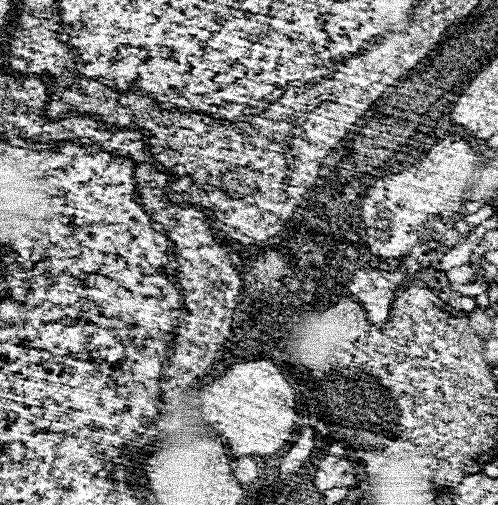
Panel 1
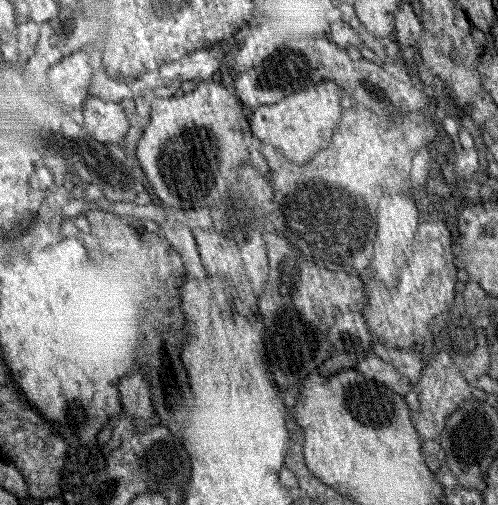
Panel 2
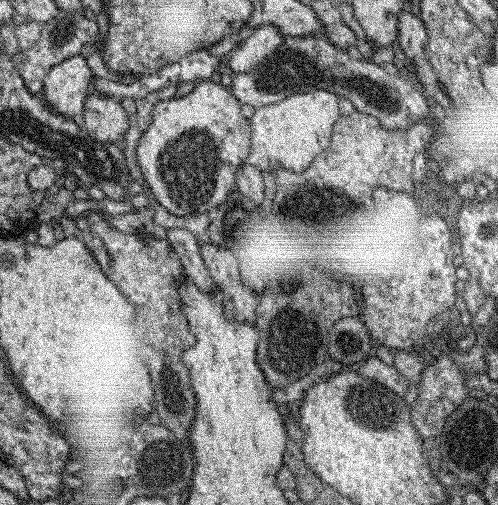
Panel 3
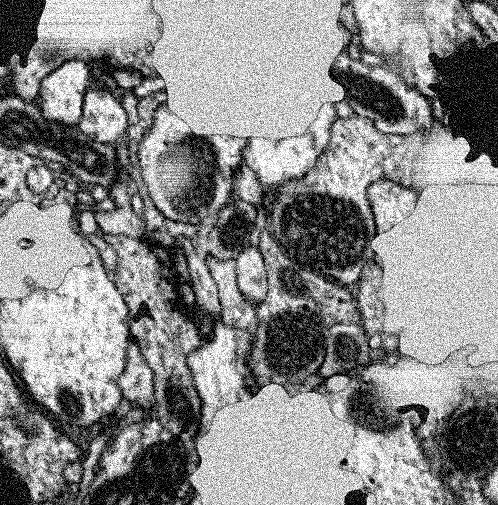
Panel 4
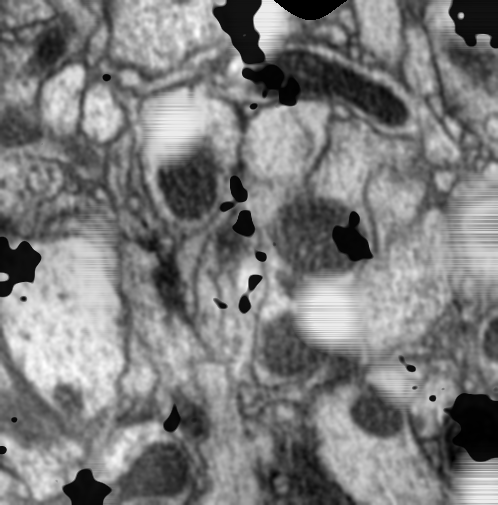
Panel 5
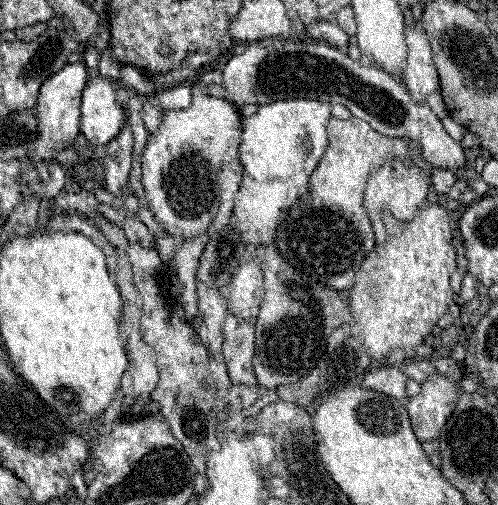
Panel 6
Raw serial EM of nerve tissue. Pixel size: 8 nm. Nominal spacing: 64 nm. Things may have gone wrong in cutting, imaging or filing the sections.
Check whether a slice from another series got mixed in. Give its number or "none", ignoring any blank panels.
1

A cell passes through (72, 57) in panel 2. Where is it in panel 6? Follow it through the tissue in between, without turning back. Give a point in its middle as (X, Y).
(59, 115)

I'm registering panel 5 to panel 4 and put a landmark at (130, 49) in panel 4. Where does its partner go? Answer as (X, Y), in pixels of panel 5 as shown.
(130, 49)

